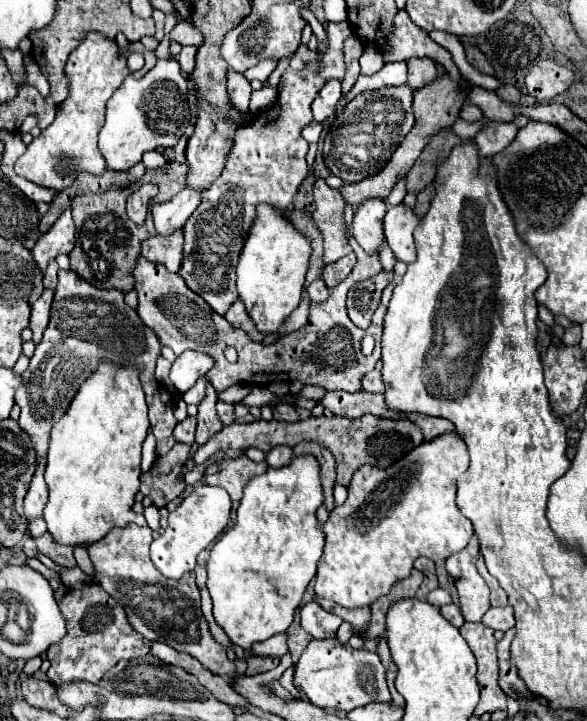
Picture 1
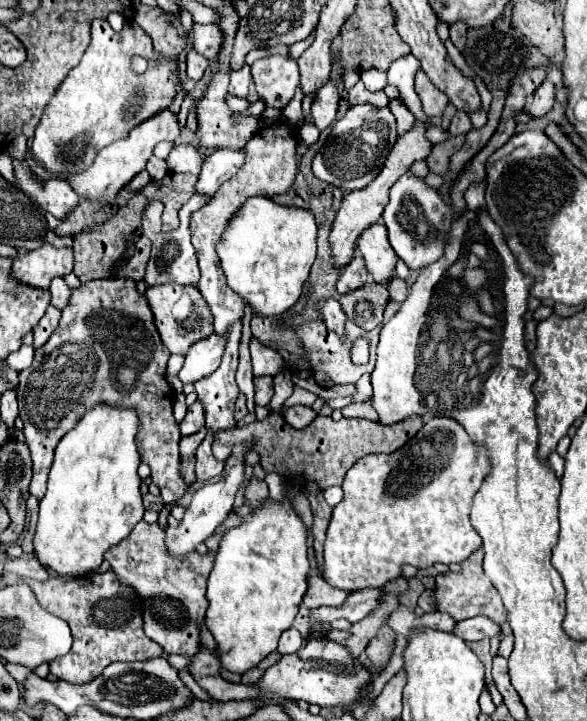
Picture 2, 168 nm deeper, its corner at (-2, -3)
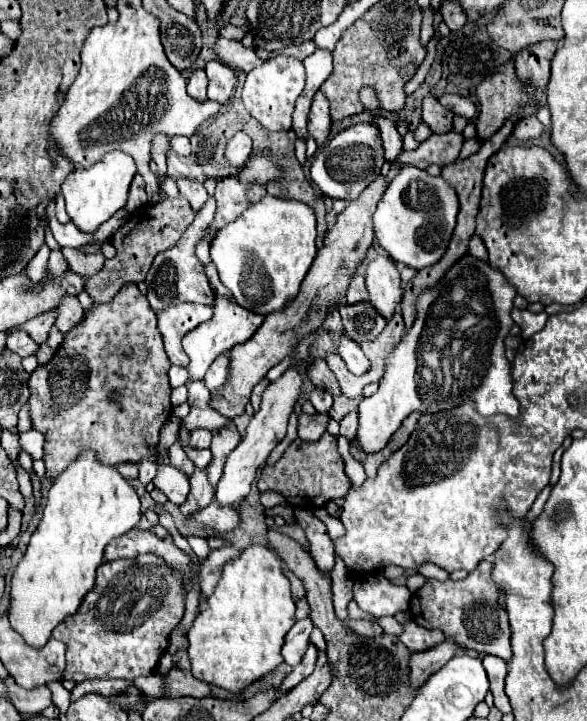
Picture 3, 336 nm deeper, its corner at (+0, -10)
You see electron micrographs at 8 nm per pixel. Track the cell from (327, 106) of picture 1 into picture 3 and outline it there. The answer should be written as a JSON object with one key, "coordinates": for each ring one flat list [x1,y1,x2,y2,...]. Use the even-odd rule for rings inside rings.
{"coordinates":[[321,91,315,93,309,109,309,123,307,123,309,135,315,139,315,143,321,147,329,135,331,129,331,115,329,115,329,101]]}

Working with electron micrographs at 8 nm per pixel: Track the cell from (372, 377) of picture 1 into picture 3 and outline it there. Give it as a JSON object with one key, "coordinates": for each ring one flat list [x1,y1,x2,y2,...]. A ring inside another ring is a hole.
{"coordinates":[[315,389,315,391,311,393,311,403,313,403,313,407,317,409,317,413,329,413,333,399,331,399,329,393,325,393,325,391,321,391,321,389]]}

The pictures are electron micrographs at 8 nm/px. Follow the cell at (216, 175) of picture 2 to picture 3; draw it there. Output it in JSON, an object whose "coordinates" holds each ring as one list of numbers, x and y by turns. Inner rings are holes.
{"coordinates":[[239,131,227,145,227,151,225,151,225,157,227,161,231,161,231,165,243,165,245,159,249,157,251,153,251,137,243,131]]}

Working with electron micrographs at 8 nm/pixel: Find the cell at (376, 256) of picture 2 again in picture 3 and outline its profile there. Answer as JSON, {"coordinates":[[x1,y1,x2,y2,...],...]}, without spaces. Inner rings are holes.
{"coordinates":[[377,255,369,259,365,267,365,281,369,291,369,303,373,303,377,313,389,321,403,297,397,265,389,257]]}

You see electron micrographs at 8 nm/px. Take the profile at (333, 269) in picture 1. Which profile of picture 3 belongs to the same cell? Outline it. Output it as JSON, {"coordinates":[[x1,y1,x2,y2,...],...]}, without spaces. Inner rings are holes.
{"coordinates":[[361,273,351,279,351,285,349,285,349,289,347,289,345,299,347,299,349,305,353,305,353,303,363,303,363,301,369,299,369,293,367,293,367,289,365,289,365,279,363,279]]}

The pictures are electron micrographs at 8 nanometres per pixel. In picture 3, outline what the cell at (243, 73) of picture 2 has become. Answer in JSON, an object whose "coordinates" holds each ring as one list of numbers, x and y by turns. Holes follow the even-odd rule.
{"coordinates":[[209,61,205,65,205,73,209,77,209,99,217,103,227,103,235,91,233,69,219,61]]}

